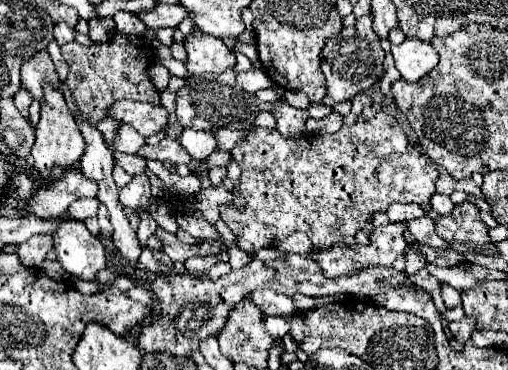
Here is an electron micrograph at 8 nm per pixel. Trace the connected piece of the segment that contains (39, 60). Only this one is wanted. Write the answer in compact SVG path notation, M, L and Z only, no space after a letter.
M48 50L38 52L36 56L32 56L22 64L22 84L32 92L32 96L38 102L44 100L44 94L42 94L44 80L48 80L50 84L60 84Z

